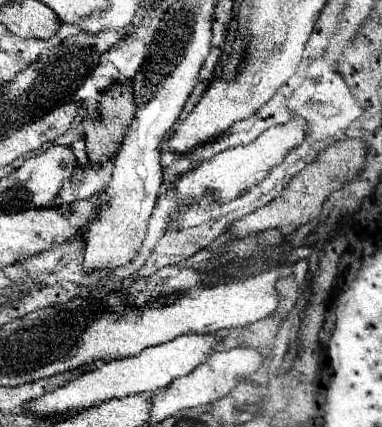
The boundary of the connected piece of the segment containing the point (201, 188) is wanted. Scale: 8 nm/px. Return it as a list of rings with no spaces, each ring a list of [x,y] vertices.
[[[292,119],[284,125],[276,125],[270,127],[268,131],[264,131],[258,139],[254,139],[250,145],[240,145],[240,147],[232,147],[226,149],[218,155],[214,155],[208,161],[202,161],[194,171],[186,173],[178,185],[176,185],[176,197],[182,205],[186,205],[188,201],[196,201],[200,197],[204,197],[206,193],[212,193],[218,197],[218,203],[226,203],[230,199],[234,199],[238,193],[242,193],[244,189],[256,185],[274,165],[278,165],[284,155],[288,151],[292,151],[294,147],[298,147],[302,143],[306,135],[306,125],[298,119]]]

